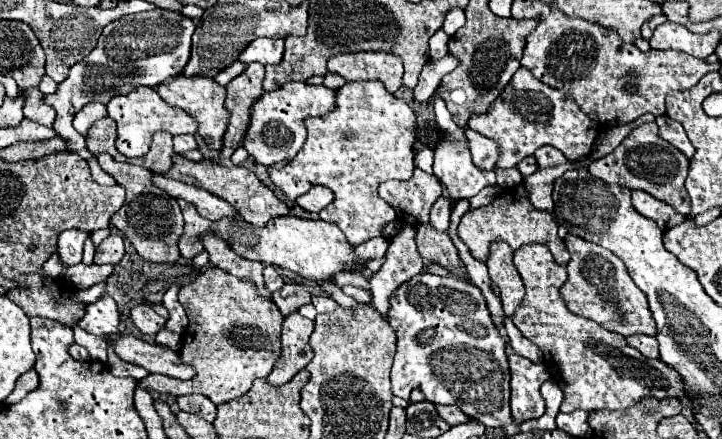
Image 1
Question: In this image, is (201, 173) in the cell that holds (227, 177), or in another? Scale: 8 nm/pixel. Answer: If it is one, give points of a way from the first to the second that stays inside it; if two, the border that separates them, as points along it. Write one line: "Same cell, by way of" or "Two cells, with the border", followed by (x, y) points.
Same cell, by way of (214, 178)

